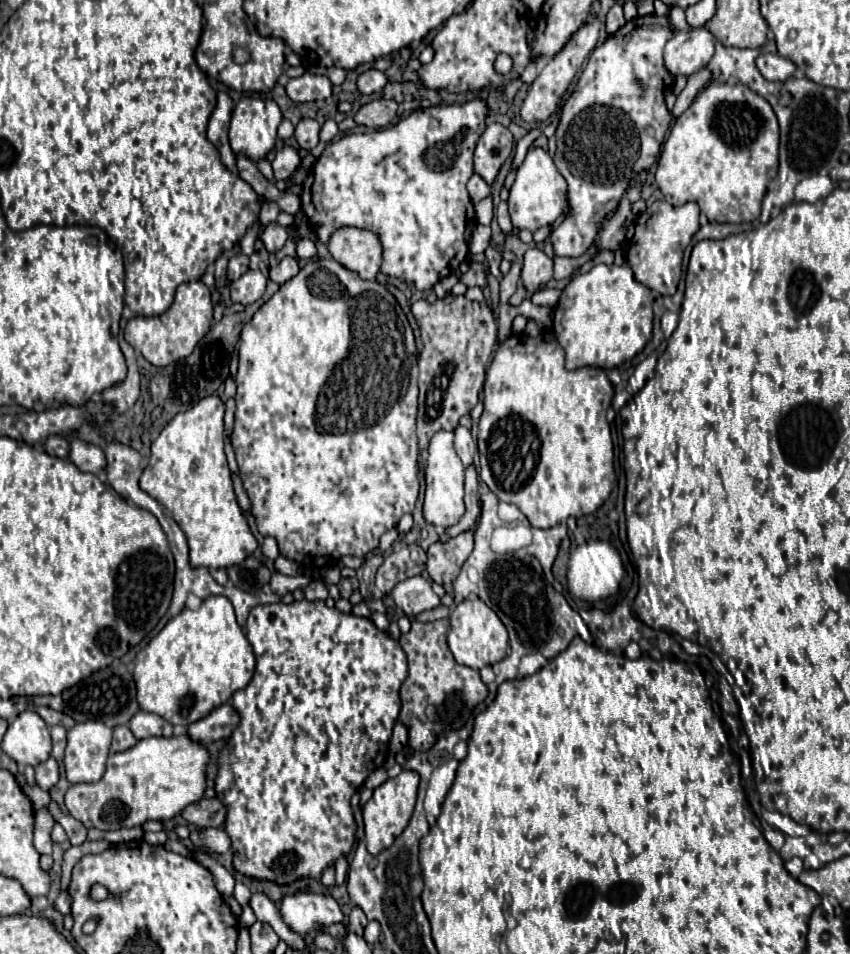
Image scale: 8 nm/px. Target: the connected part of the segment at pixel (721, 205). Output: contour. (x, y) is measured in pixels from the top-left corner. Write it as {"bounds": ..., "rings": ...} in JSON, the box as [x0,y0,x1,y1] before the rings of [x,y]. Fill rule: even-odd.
{"bounds":[656,84,778,222],"rings":[[[708,84],[692,102],[692,106],[676,118],[674,126],[670,128],[670,134],[668,138],[664,140],[662,144],[662,152],[660,152],[660,158],[658,158],[658,166],[656,166],[656,182],[666,198],[666,202],[670,202],[672,206],[682,206],[686,202],[698,202],[700,206],[700,212],[704,212],[708,216],[710,222],[754,222],[760,218],[760,204],[762,204],[762,198],[764,198],[764,192],[766,192],[766,186],[768,182],[776,176],[778,172],[778,120],[776,120],[776,114],[772,110],[772,106],[760,98],[758,94],[754,94],[748,86],[744,84],[736,84],[736,86],[728,86],[728,84]]]}

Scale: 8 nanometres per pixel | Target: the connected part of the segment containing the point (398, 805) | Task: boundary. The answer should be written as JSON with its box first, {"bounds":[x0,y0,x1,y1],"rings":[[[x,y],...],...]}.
{"bounds":[362,770,420,856],"rings":[[[404,770],[396,778],[388,778],[382,786],[378,786],[372,798],[364,804],[362,814],[364,814],[364,828],[366,828],[366,846],[370,854],[376,856],[382,850],[386,850],[394,842],[394,838],[400,836],[400,832],[406,828],[416,804],[418,782],[420,782],[420,776],[416,776],[416,772]]]}

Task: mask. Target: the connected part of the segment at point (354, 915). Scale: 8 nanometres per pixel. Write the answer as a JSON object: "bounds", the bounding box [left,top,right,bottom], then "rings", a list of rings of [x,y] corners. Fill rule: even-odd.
{"bounds":[348,906,368,936],"rings":[[[358,906],[352,908],[352,912],[350,912],[350,916],[348,916],[348,928],[350,928],[352,932],[356,932],[358,936],[362,936],[366,924],[368,924],[368,920],[366,920],[364,912],[362,912]]]}

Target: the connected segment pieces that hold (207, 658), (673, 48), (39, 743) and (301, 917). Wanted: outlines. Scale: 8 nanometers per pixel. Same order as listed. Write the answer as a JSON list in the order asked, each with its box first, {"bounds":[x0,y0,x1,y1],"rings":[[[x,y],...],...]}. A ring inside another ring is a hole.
[{"bounds":[134,596,256,726],"rings":[[[208,596],[198,610],[184,608],[178,616],[174,616],[158,636],[154,636],[144,650],[136,654],[134,660],[134,682],[138,690],[138,704],[144,712],[158,714],[170,724],[188,726],[204,716],[208,716],[214,708],[226,704],[232,694],[244,686],[254,676],[256,658],[250,642],[246,640],[242,628],[236,622],[234,608],[226,596]]]},{"bounds":[664,28,714,76],"rings":[[[690,28],[688,32],[674,32],[664,50],[664,66],[674,74],[690,76],[704,68],[714,56],[714,36],[708,28]]]},{"bounds":[2,710,52,766],"rings":[[[32,710],[18,714],[18,718],[8,726],[8,732],[4,734],[2,750],[18,764],[36,766],[44,762],[52,750],[46,722]]]},{"bounds":[280,892,344,936],"rings":[[[300,892],[294,896],[286,896],[280,906],[282,920],[290,926],[290,930],[300,936],[308,934],[314,928],[338,924],[344,920],[344,914],[338,902],[330,894],[312,894]]]}]

